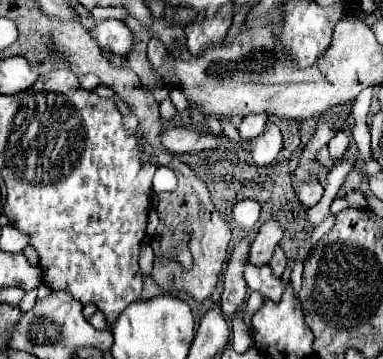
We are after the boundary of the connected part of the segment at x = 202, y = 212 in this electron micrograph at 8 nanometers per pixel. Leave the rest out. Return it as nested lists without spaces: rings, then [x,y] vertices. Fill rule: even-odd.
[[[151,137],[151,145],[153,145],[151,157],[157,159],[159,165],[175,169],[175,173],[179,177],[177,189],[171,193],[161,193],[159,201],[157,201],[159,225],[157,225],[155,237],[151,237],[151,247],[155,251],[155,263],[153,263],[151,277],[161,289],[165,289],[169,293],[185,291],[195,301],[201,303],[213,293],[219,273],[223,269],[223,263],[227,259],[227,245],[231,241],[231,223],[215,209],[207,185],[195,175],[195,171],[187,163],[183,163],[177,155],[169,153],[161,145],[159,137]],[[185,235],[189,235],[187,247],[193,255],[191,269],[181,269],[181,265],[175,259],[175,251],[183,243]]]

